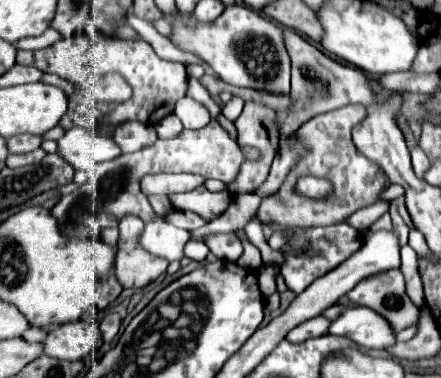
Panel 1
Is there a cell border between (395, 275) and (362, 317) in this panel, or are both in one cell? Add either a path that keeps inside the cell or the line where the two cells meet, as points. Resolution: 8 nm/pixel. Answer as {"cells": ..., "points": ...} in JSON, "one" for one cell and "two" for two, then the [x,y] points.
{"cells":"two","points":[[357,306],[371,308],[371,310],[383,316],[391,325],[396,335]]}

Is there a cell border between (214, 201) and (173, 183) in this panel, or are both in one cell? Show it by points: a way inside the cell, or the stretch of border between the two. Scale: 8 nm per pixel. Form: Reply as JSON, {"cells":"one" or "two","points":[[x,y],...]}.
{"cells":"two","points":[[168,195],[190,192],[198,188],[203,188]]}

